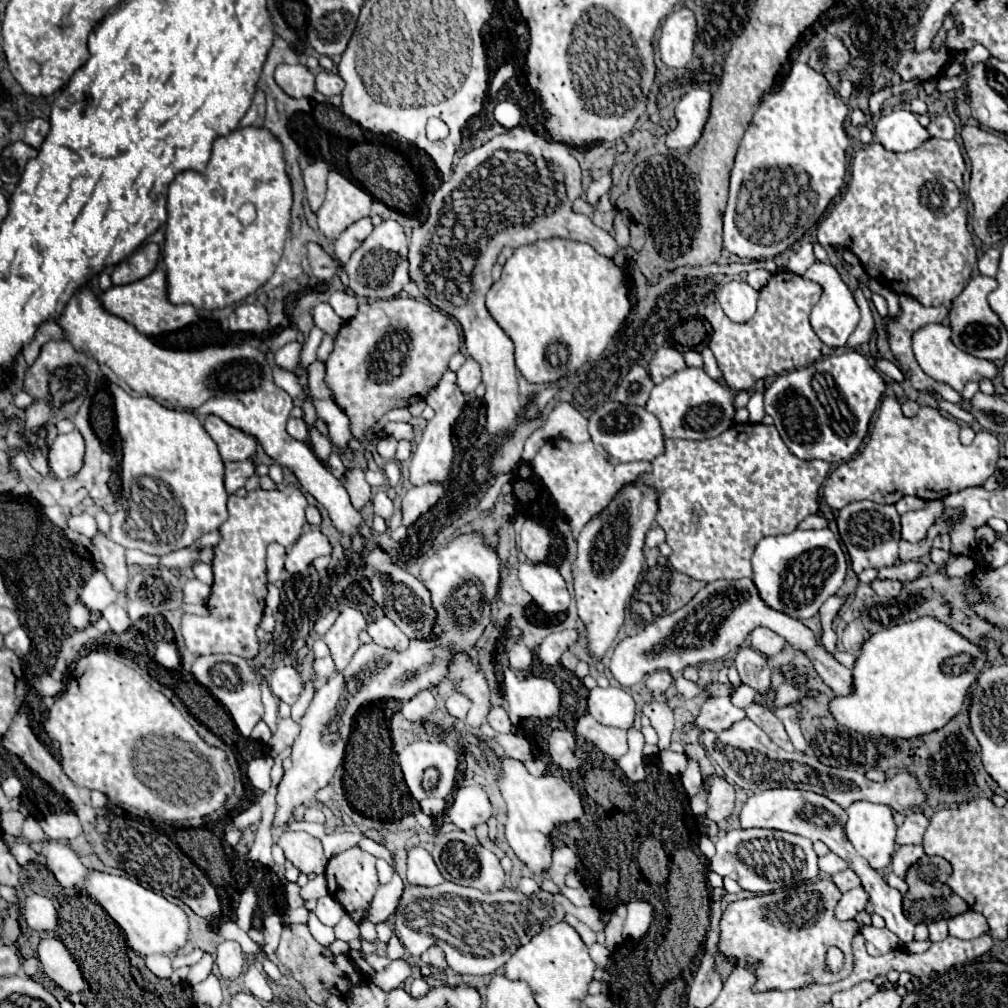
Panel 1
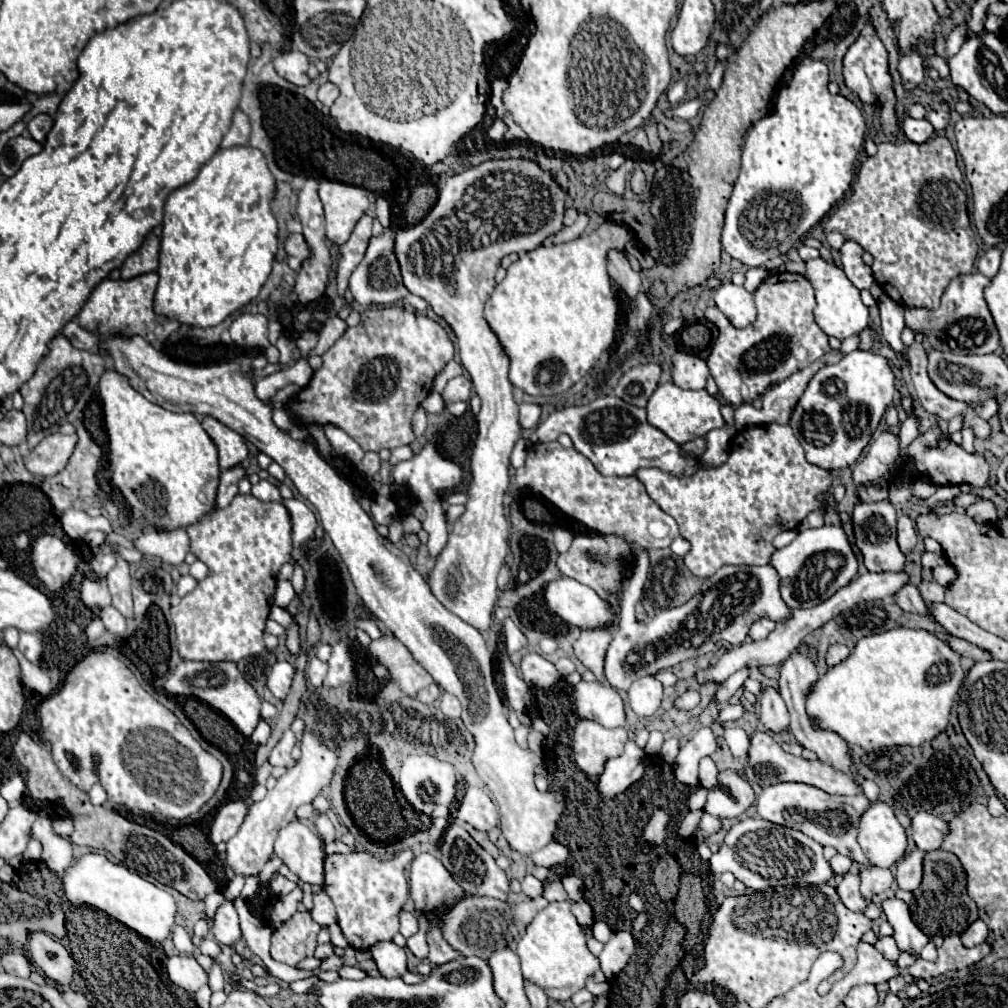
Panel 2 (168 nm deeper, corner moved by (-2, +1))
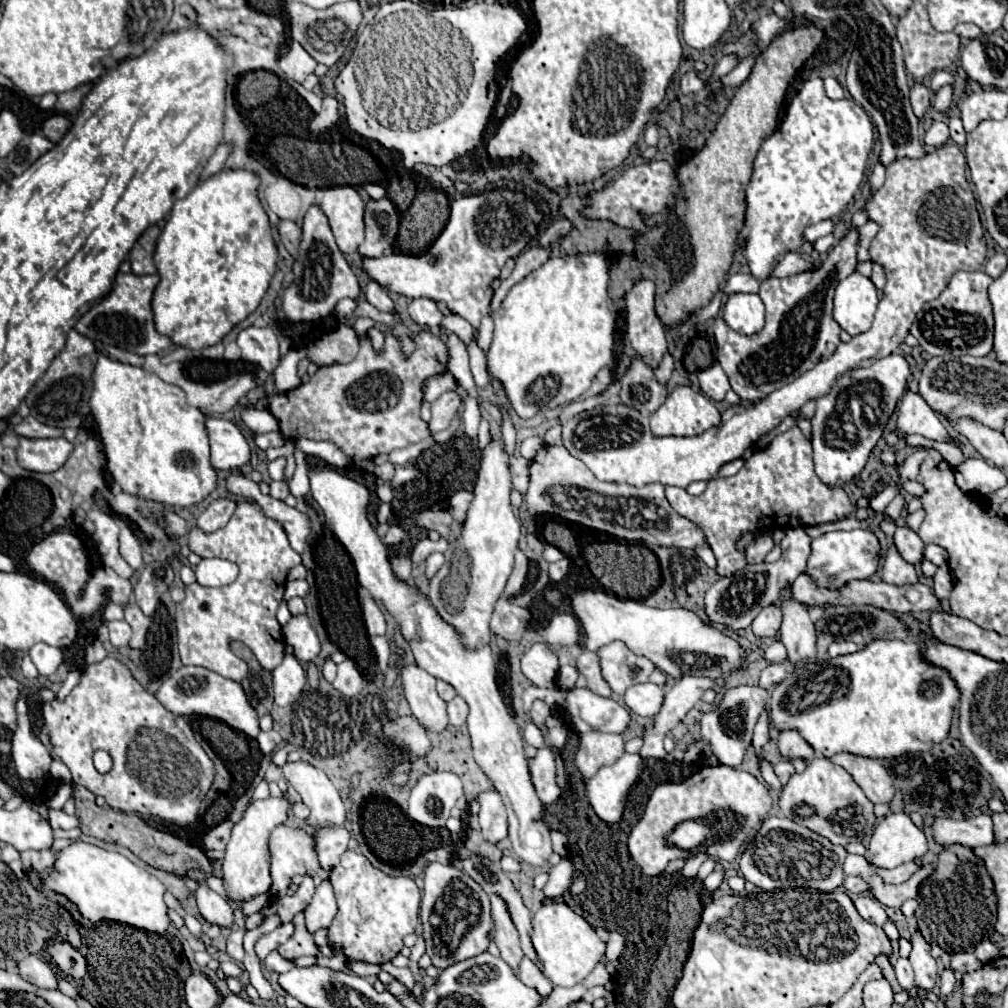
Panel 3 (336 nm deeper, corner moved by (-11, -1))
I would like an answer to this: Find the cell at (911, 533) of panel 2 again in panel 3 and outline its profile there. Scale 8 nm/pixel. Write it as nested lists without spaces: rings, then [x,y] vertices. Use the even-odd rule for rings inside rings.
[[[899,527],[899,529],[895,531],[893,543],[895,543],[897,551],[903,555],[903,559],[907,559],[909,563],[917,565],[917,563],[923,559],[925,543],[923,543],[921,537],[919,537],[915,531],[911,531],[909,527]]]

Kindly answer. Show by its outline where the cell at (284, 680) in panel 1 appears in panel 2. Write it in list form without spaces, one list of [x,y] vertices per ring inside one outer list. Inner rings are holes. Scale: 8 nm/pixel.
[[[276,661],[268,673],[268,689],[276,699],[286,699],[290,691],[290,683],[294,677],[294,667],[288,661]]]

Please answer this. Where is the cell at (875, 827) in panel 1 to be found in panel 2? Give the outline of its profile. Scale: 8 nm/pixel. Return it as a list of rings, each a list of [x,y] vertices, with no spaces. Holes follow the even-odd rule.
[[[870,803],[860,819],[858,831],[862,851],[876,867],[896,865],[908,849],[906,829],[898,823],[892,807],[886,803]]]

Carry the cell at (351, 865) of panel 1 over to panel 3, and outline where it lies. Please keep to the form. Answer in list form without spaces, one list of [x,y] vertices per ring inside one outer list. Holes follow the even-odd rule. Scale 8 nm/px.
[[[345,851],[341,861],[331,869],[329,881],[335,889],[335,897],[339,903],[339,913],[329,925],[329,945],[339,949],[349,961],[367,961],[367,963],[387,963],[391,961],[403,947],[403,937],[413,933],[419,923],[419,887],[411,877],[405,875],[387,875],[375,869],[365,855],[355,851]]]

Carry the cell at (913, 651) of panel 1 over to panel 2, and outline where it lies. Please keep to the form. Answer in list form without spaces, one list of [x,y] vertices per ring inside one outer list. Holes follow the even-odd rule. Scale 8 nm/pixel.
[[[896,627],[878,635],[862,637],[846,661],[828,667],[806,697],[806,713],[816,729],[834,731],[850,745],[860,745],[866,751],[894,745],[914,747],[932,741],[942,729],[946,729],[962,679],[964,671],[960,667],[960,655],[954,653],[948,643],[922,629]]]

